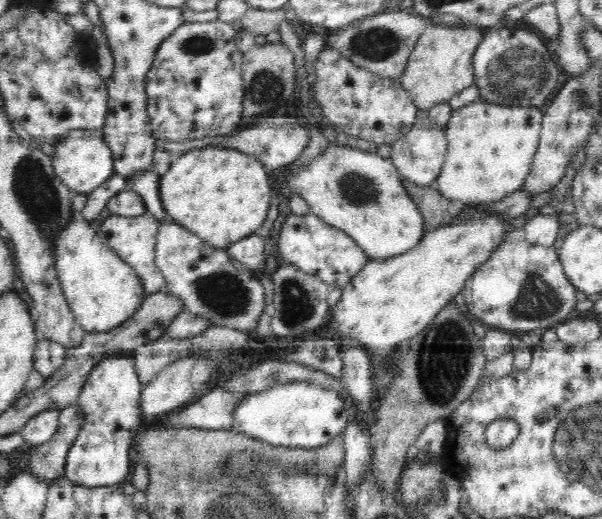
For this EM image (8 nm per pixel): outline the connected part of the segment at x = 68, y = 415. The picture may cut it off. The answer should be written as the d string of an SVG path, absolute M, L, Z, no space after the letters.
M76 402L62 408L58 415L58 431L50 441L41 446L26 448L28 470L36 478L48 483L58 476L65 476L66 456L83 426L79 421L78 413L79 406Z

